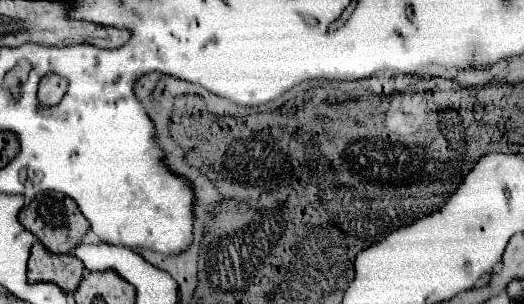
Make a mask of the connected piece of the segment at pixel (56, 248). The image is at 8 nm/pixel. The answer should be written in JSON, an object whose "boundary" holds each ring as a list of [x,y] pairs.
{"boundary":[[[45,192],[45,194],[37,194],[29,206],[25,206],[21,212],[19,212],[19,222],[23,224],[25,230],[29,230],[33,236],[37,236],[41,240],[41,244],[55,252],[55,254],[61,254],[61,252],[69,252],[75,244],[81,242],[81,238],[87,234],[89,230],[89,222],[85,220],[85,216],[79,212],[77,204],[69,198],[69,196],[63,196],[59,192]]]}

